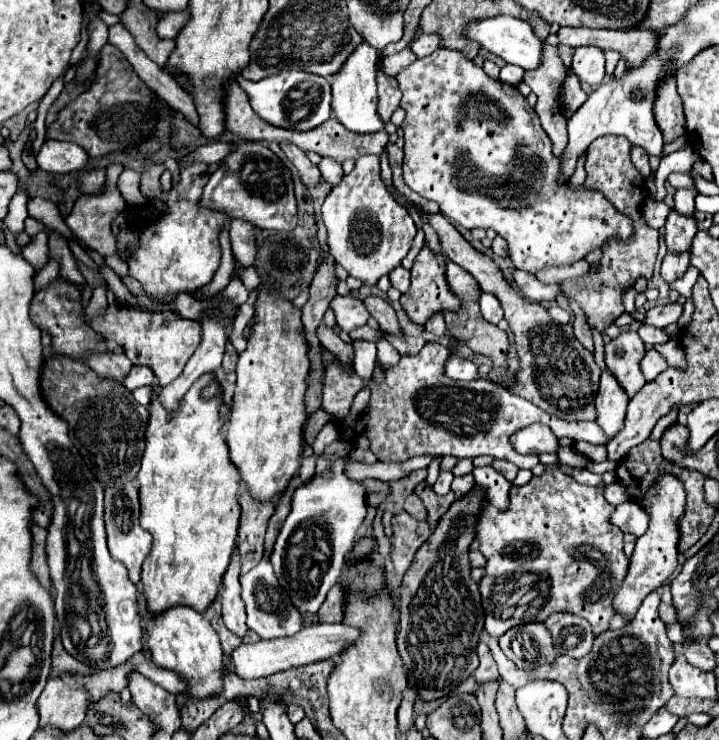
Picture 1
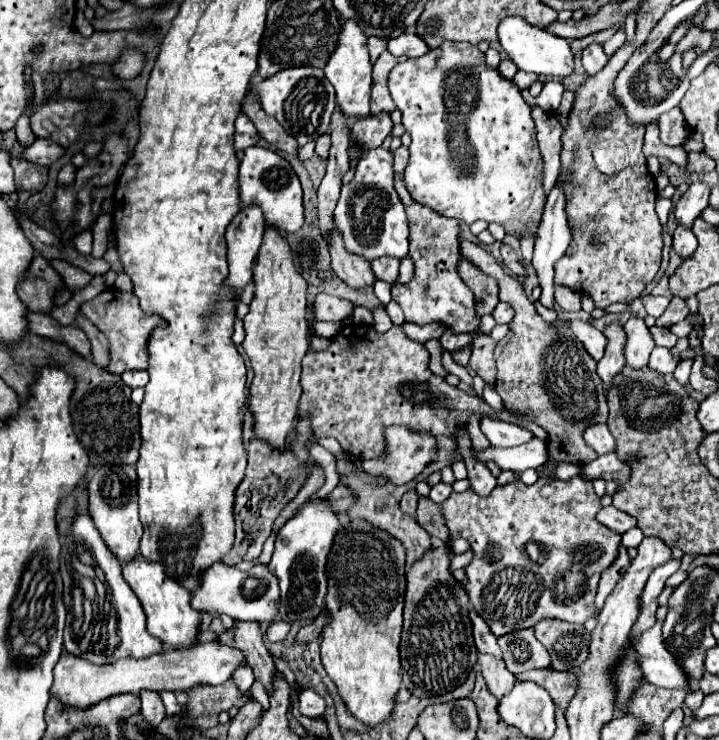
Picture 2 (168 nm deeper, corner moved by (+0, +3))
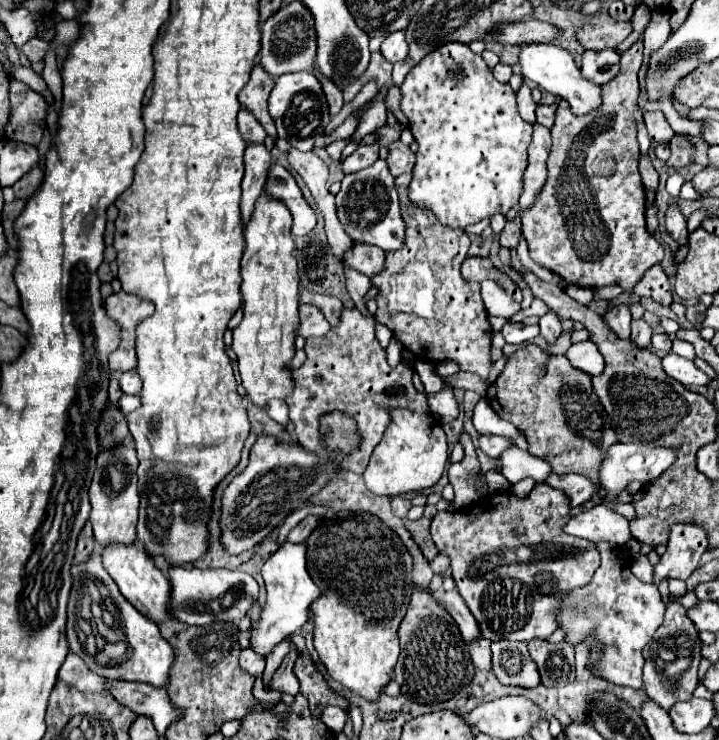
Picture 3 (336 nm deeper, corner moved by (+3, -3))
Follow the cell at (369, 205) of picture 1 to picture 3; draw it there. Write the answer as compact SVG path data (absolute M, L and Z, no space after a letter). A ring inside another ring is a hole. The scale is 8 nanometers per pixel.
M378 160L370 168L356 174L348 174L342 180L342 188L336 194L338 218L352 240L378 246L382 250L396 250L404 244L404 220L398 208L398 194L394 188L394 176L388 172L384 160Z

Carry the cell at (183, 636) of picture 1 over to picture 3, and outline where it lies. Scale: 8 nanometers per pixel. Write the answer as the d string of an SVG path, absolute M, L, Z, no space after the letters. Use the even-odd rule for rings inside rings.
M110 542L100 550L102 556L102 564L106 568L106 572L112 576L112 580L118 584L122 596L138 610L142 612L146 618L150 618L152 622L160 624L164 620L174 620L172 616L168 616L168 598L170 598L170 582L168 578L156 568L154 560L150 558L150 554L146 554L146 550L140 544L120 544L120 542Z

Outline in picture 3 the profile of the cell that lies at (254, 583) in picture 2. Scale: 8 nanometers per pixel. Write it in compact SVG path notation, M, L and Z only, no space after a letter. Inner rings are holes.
M172 566L170 576L170 614L182 624L204 626L216 620L238 622L258 598L258 582L240 570L222 570L222 568L182 568Z

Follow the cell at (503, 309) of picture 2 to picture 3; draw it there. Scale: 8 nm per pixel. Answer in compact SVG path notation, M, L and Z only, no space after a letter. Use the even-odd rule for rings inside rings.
M506 322L502 328L502 336L508 344L522 344L522 342L530 342L532 338L536 338L540 334L538 324L536 326L524 326L524 324L510 324Z

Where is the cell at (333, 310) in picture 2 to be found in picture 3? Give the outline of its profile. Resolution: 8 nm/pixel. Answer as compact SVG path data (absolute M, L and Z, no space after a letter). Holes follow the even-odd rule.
M300 304L300 326L298 326L298 336L324 336L330 330L328 320L324 314L310 304Z

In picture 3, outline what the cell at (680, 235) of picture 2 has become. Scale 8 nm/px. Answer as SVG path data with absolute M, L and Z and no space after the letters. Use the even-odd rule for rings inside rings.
M670 204L666 210L666 230L672 234L672 238L684 246L686 238L688 238L688 230L686 230L686 218L682 216L680 208L676 204Z

